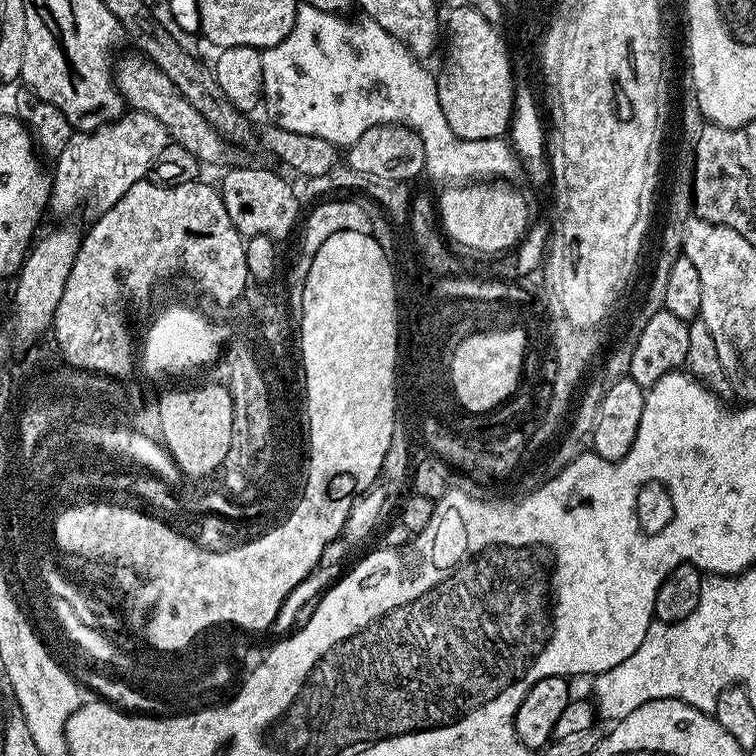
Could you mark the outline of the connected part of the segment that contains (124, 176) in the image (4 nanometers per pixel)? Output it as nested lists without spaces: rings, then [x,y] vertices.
[[[129,111],[130,114],[121,115],[111,122],[103,124],[95,132],[73,131],[70,142],[66,142],[66,147],[62,154],[54,157],[56,172],[51,173],[52,178],[52,199],[50,201],[51,211],[57,212],[60,218],[71,217],[71,212],[79,210],[83,204],[89,204],[95,210],[103,210],[114,206],[118,198],[122,198],[130,190],[130,186],[137,184],[139,180],[145,179],[151,173],[154,162],[162,150],[166,150],[169,144],[168,131],[166,126],[158,118],[154,118],[146,112]]]

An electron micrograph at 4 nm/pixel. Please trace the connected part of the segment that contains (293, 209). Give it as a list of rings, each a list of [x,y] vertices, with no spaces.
[[[232,166],[227,169],[224,181],[218,184],[220,197],[226,202],[226,214],[230,214],[230,222],[239,230],[241,236],[269,236],[272,240],[283,242],[292,232],[296,224],[296,215],[300,212],[300,204],[296,201],[296,192],[276,172],[268,168],[240,168]]]

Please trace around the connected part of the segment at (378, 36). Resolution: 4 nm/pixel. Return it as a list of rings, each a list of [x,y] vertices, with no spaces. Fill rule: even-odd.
[[[307,2],[301,3],[296,9],[296,17],[294,18],[294,26],[290,30],[290,34],[286,34],[286,38],[282,38],[282,42],[278,42],[278,46],[266,48],[261,51],[262,58],[262,78],[264,86],[262,89],[262,100],[272,111],[271,119],[279,126],[286,130],[294,130],[298,134],[314,134],[318,138],[326,138],[331,144],[337,146],[347,146],[358,142],[358,138],[362,138],[362,134],[366,134],[366,130],[370,130],[370,126],[375,124],[404,124],[411,128],[417,136],[424,142],[424,167],[427,175],[432,175],[436,180],[444,180],[442,182],[488,182],[493,178],[510,178],[518,170],[518,157],[513,151],[513,146],[507,139],[499,138],[482,141],[464,141],[455,136],[454,131],[450,130],[450,125],[446,122],[446,117],[442,114],[442,107],[439,106],[438,90],[436,89],[436,76],[431,72],[428,73],[425,66],[419,59],[413,56],[410,49],[399,40],[398,37],[390,35],[386,30],[378,24],[378,22],[369,18],[361,18],[362,20],[347,20],[349,17],[344,14],[327,12],[326,10],[318,10],[314,6],[310,6]]]

